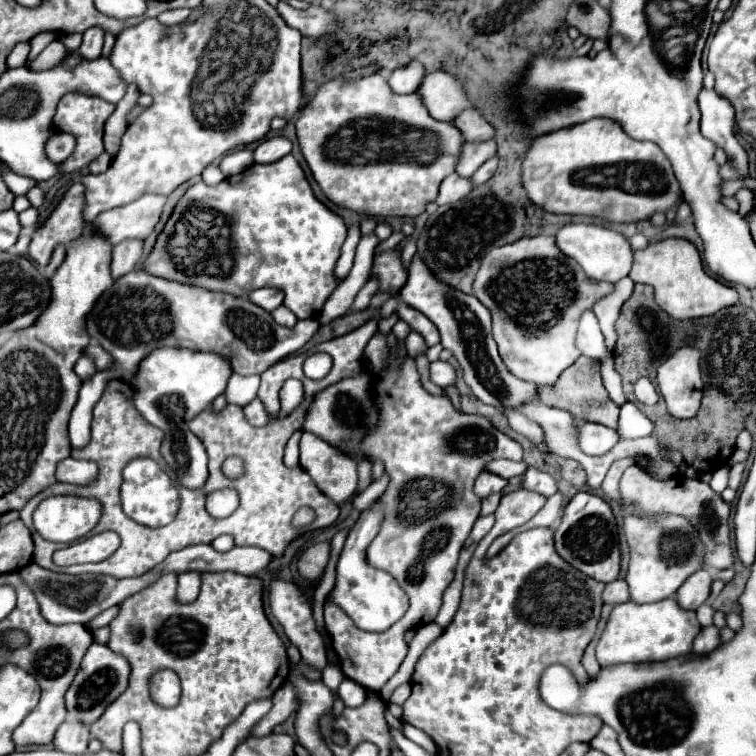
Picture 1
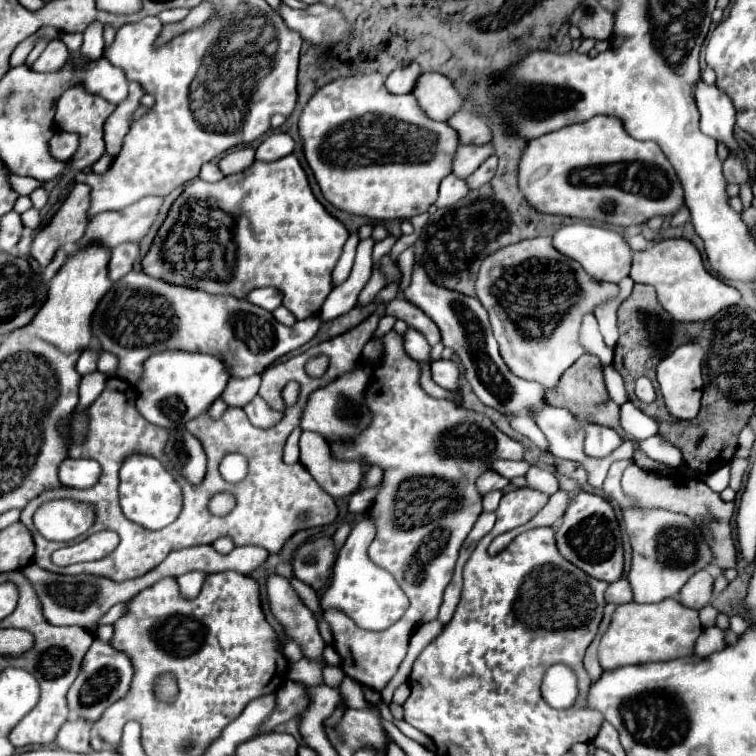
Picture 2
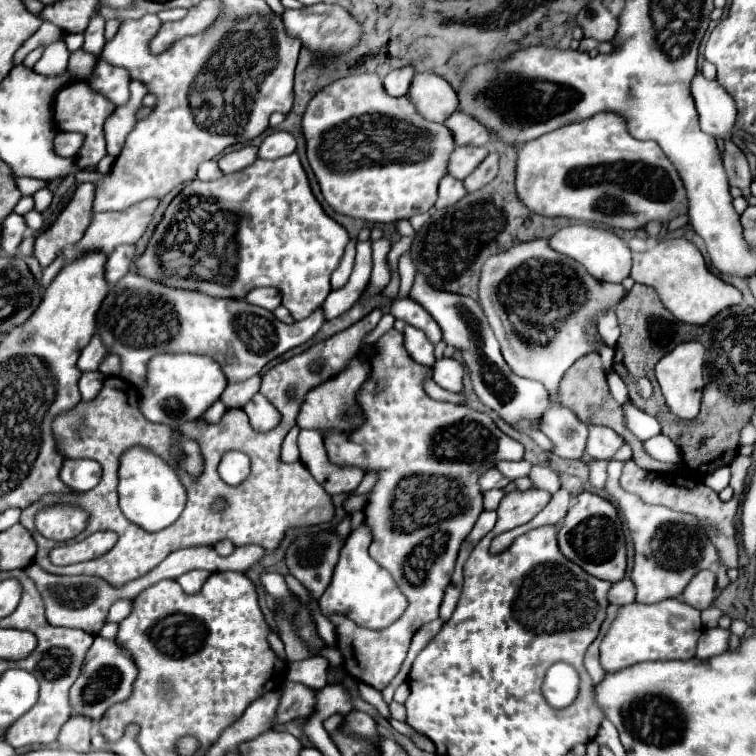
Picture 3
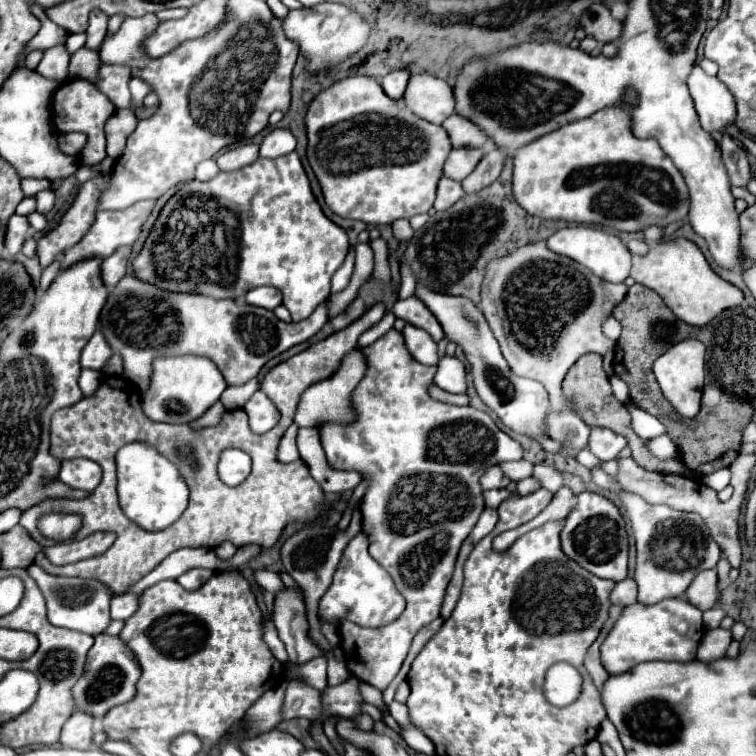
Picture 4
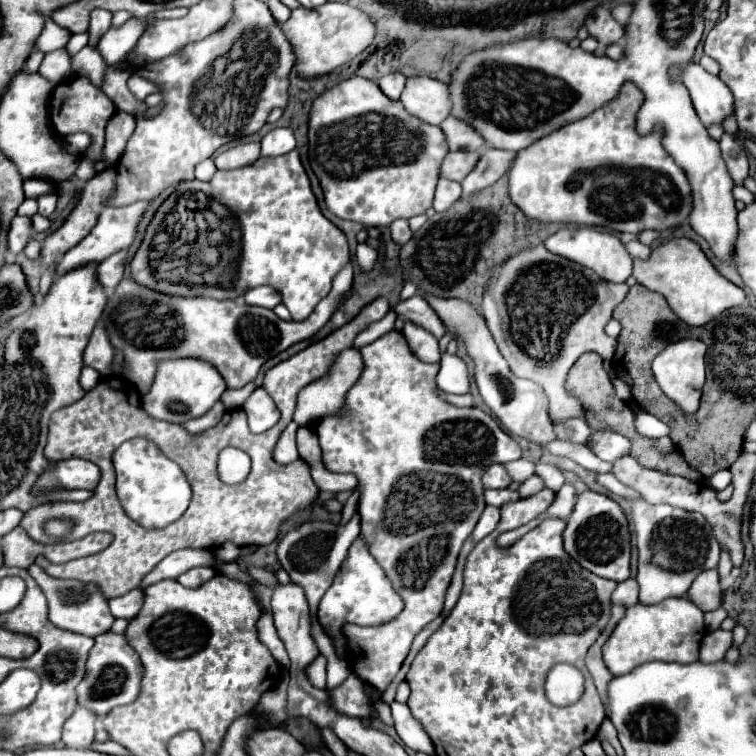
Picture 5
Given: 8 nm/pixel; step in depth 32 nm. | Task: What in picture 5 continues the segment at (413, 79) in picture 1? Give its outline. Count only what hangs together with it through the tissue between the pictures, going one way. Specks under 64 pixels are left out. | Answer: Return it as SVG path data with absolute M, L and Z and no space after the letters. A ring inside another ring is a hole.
M388 74L388 76L378 80L378 88L382 88L382 92L390 100L398 100L402 90L404 90L404 82L406 82L406 76L402 76L402 74Z

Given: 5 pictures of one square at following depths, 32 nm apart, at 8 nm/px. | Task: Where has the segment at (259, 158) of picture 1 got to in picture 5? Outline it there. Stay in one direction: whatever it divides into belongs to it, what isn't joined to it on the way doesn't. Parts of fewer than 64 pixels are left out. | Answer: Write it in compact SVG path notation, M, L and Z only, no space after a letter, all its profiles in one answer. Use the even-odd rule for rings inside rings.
M276 128L262 138L262 156L280 156L294 150L296 140L290 128Z

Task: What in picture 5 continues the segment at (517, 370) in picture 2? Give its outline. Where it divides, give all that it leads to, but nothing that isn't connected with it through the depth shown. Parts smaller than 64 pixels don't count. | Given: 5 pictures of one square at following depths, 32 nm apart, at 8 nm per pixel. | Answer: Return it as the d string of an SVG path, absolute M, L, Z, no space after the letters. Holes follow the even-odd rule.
M542 244L518 252L514 258L508 258L502 266L494 270L482 302L486 326L492 330L492 336L498 342L498 350L506 358L510 370L518 374L518 378L532 378L548 394L550 420L566 422L570 418L586 416L582 402L566 392L564 386L566 376L576 358L584 352L590 350L604 350L604 354L616 352L616 340L604 332L604 326L612 318L612 310L626 298L628 290L630 290L628 284L606 282L604 278L594 274L594 270L560 258L556 254L550 254Z

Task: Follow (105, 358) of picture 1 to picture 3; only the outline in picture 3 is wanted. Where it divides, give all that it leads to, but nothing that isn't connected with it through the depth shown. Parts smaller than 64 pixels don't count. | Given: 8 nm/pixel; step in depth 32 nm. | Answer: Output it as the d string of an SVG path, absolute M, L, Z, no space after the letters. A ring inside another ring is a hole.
M116 354L106 356L106 362L102 362L100 372L102 372L104 376L118 376L118 374L120 374L120 358L118 358Z

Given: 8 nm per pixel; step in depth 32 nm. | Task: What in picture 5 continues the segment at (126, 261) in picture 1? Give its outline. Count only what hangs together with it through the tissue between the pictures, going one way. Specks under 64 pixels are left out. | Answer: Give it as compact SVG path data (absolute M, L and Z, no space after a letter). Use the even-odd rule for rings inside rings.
M120 250L118 254L112 254L110 258L106 258L106 262L100 262L96 266L96 280L104 286L106 292L112 292L124 278L124 264L126 264L126 250Z

